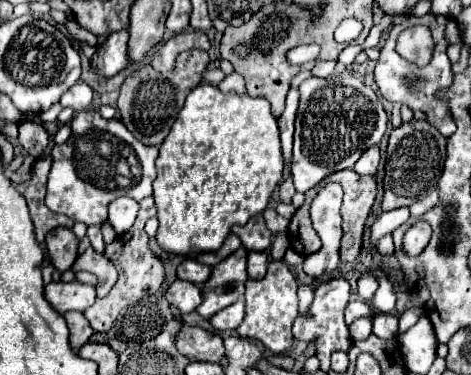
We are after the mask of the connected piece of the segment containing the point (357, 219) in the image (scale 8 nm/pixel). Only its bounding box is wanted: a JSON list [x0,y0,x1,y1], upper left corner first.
[330,169,376,261]

